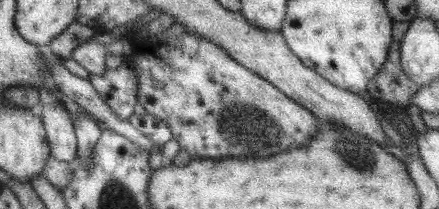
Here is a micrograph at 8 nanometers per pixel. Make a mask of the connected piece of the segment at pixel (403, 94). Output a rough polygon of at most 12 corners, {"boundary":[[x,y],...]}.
{"boundary":[[401,42],[368,83],[367,93],[410,106],[421,87],[404,72]]}

